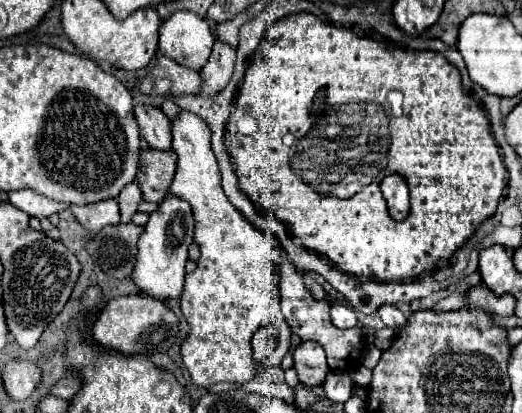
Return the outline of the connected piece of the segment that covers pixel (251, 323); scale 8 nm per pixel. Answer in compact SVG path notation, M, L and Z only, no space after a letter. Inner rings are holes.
M179 110L177 118L171 120L171 132L173 132L173 150L179 156L177 172L171 184L171 194L177 194L179 198L185 198L191 204L193 214L195 214L195 236L193 238L201 250L197 268L185 278L183 296L181 296L181 310L191 328L189 338L181 346L183 364L187 366L197 386L209 388L219 382L241 384L241 382L251 380L257 368L253 360L251 338L259 328L273 326L275 330L279 330L277 348L263 362L265 366L279 366L291 346L291 330L279 308L279 290L277 290L277 258L281 258L279 242L275 236L249 224L243 218L243 214L229 202L225 192L221 190L221 176L217 170L217 160L213 158L213 152L211 152L211 142L209 142L211 130L205 124L205 120L201 120L195 112Z

